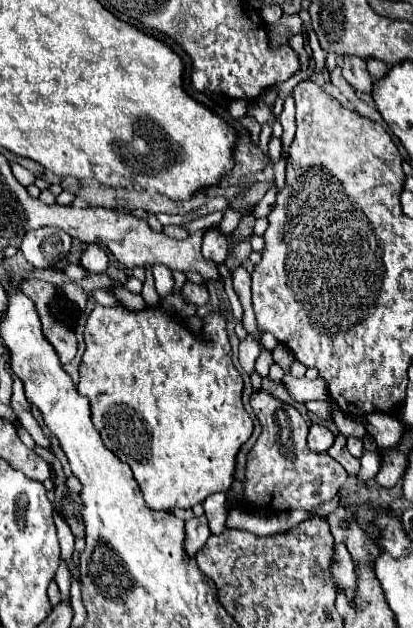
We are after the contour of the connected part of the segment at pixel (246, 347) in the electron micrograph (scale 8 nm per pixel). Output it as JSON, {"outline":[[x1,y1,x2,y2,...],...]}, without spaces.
{"outline":[[247,335,245,339,241,339,239,343,239,363,247,373,255,371,255,359,259,357,261,347,255,335]]}

